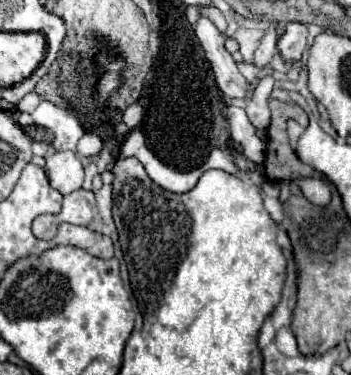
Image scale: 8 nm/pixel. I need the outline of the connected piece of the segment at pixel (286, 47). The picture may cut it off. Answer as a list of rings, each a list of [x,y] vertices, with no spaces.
[[[300,22],[284,24],[284,34],[278,38],[276,52],[284,58],[286,64],[300,62],[300,56],[306,50],[306,26]]]

